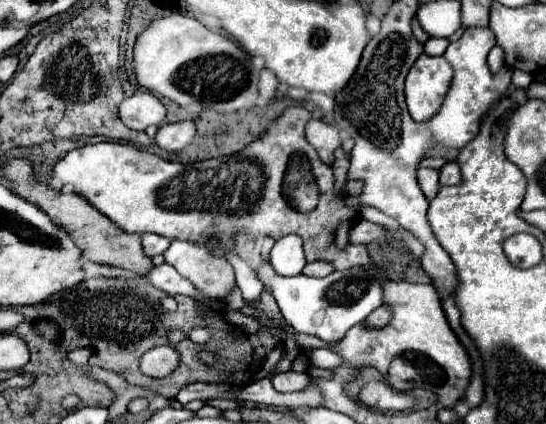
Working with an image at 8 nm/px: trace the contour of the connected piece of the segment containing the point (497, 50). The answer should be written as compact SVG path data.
M494 46L494 48L490 50L490 54L488 54L488 66L490 66L490 70L492 70L494 74L504 66L504 52L502 52L500 46Z

